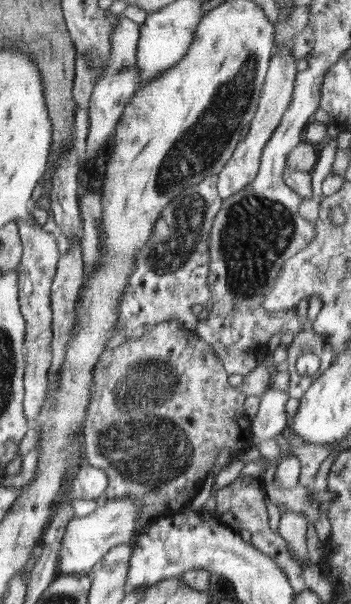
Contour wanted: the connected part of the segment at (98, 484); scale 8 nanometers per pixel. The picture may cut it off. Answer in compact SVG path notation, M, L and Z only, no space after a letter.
M83 460L71 484L71 492L75 498L96 500L105 492L108 484L108 477L103 470Z

